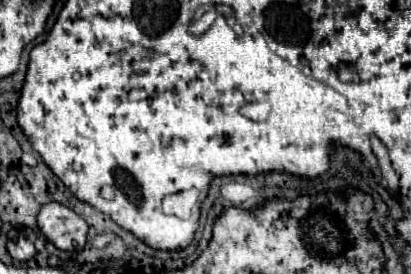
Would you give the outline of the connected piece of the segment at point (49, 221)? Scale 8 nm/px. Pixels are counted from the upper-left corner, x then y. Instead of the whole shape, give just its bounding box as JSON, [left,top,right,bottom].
[37,203,87,251]

